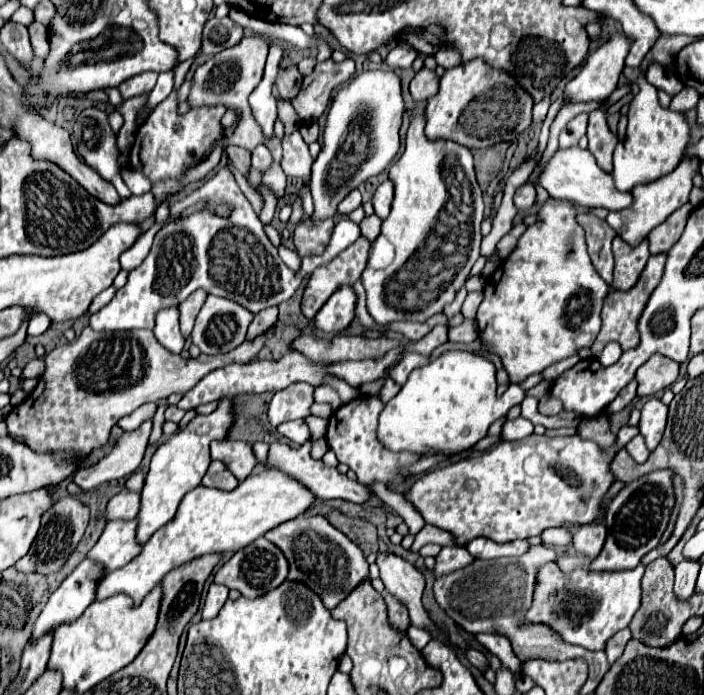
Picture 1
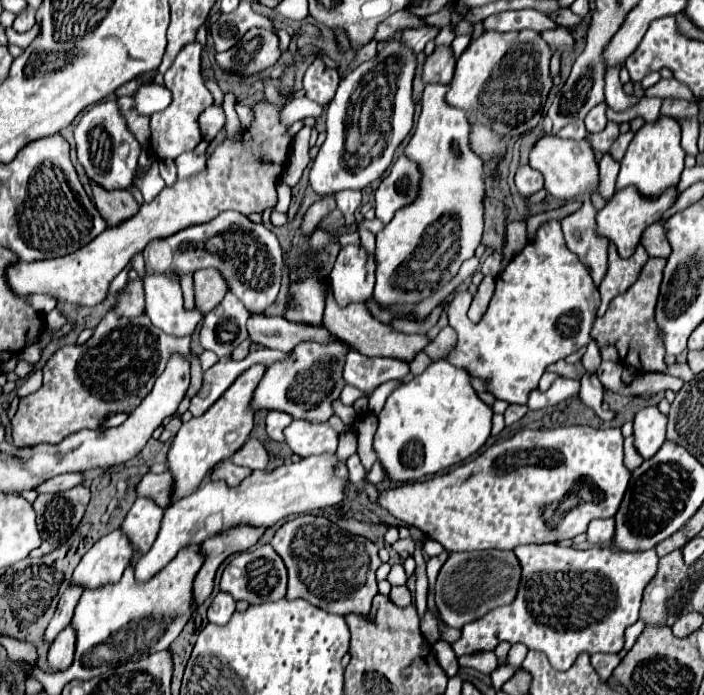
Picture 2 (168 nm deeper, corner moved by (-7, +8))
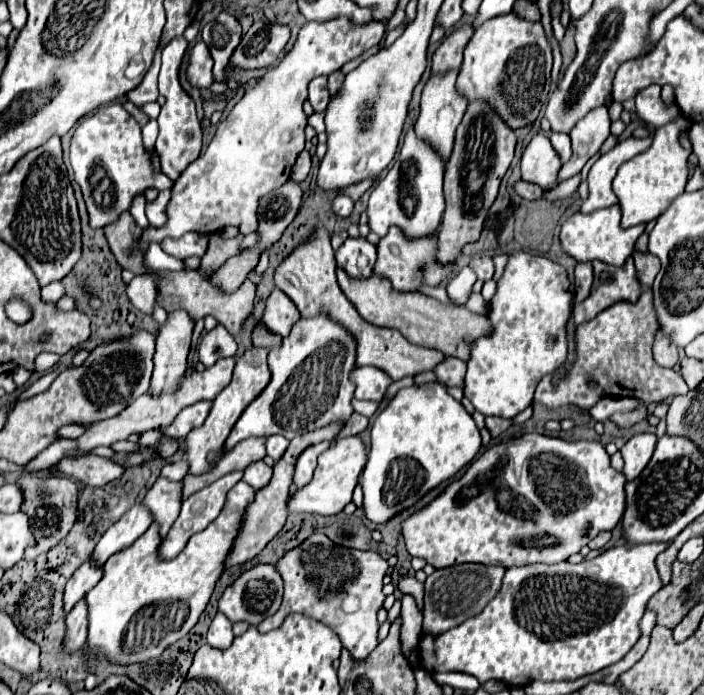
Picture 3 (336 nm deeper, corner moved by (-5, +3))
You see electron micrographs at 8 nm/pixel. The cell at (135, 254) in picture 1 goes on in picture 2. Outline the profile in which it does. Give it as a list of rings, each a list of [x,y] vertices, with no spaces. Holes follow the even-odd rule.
[[[143,255],[133,257],[133,267],[143,281],[145,291],[145,315],[155,327],[169,335],[191,335],[197,323],[204,318],[200,311],[185,311],[179,281],[167,275],[149,275],[145,271]]]

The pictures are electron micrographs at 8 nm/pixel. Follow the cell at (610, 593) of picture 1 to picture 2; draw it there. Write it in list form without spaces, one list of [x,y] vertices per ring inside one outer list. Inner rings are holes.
[[[523,545],[515,549],[515,555],[521,565],[521,581],[515,601],[463,625],[459,641],[451,643],[455,657],[493,651],[501,641],[507,641],[511,645],[523,643],[529,651],[541,651],[555,669],[567,671],[581,653],[619,653],[625,643],[625,629],[637,621],[643,589],[655,577],[659,561],[655,549],[629,553],[609,545],[591,549],[573,549],[563,545]]]

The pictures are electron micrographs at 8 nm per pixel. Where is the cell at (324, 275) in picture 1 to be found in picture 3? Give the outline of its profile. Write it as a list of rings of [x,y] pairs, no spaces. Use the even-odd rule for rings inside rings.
[[[273,290],[267,306],[265,306],[265,314],[261,318],[261,322],[275,334],[289,334],[289,326],[293,326],[293,322],[297,322],[297,318],[301,318],[297,306],[293,306],[293,300],[281,292],[281,290]]]

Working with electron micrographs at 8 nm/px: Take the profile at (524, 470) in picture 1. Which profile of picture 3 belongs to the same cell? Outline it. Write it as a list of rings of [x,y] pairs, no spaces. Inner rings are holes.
[[[525,434],[521,436],[523,442],[529,442],[527,452],[523,454],[523,462],[517,468],[517,440],[507,442],[507,444],[495,444],[491,448],[487,448],[475,462],[473,466],[467,468],[467,472],[459,478],[453,480],[431,504],[419,508],[415,514],[411,514],[403,524],[401,524],[401,532],[407,544],[407,552],[411,556],[421,556],[425,558],[429,564],[433,564],[435,568],[447,568],[453,564],[461,564],[461,562],[481,562],[481,564],[499,564],[505,568],[511,566],[523,566],[523,564],[535,564],[535,562],[545,562],[545,564],[557,564],[567,560],[571,554],[579,552],[585,544],[589,544],[591,538],[595,538],[599,532],[603,530],[613,530],[617,526],[617,522],[623,516],[625,510],[625,476],[617,470],[611,468],[611,456],[607,454],[605,446],[601,442],[587,442],[587,440],[563,440],[557,436],[545,436],[545,434]]]

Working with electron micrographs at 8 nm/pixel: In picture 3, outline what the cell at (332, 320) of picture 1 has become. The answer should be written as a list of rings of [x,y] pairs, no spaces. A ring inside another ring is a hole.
[[[347,238],[343,246],[335,252],[337,266],[347,272],[349,278],[369,278],[375,266],[375,246],[369,244],[365,238]]]

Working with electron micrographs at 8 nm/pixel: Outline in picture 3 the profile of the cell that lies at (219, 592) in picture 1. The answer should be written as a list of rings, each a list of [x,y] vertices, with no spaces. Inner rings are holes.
[[[215,614],[209,632],[207,632],[207,642],[215,648],[227,648],[233,642],[233,630],[231,630],[231,622],[229,618],[225,618],[225,614]]]

